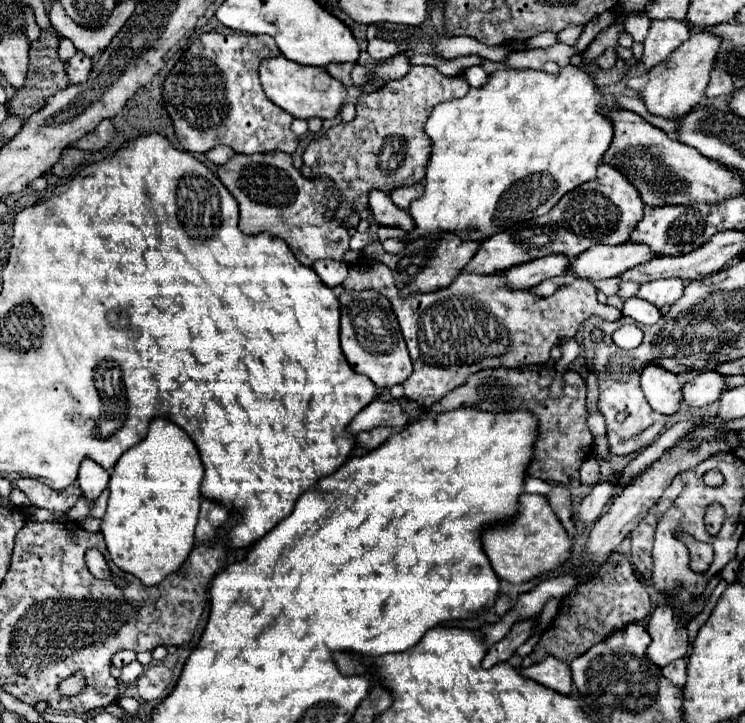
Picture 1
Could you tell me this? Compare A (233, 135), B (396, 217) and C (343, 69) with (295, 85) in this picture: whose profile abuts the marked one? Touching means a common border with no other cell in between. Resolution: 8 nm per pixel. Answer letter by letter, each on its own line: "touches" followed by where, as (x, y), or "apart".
A: touches (265, 92)
B: apart
C: touches (336, 77)

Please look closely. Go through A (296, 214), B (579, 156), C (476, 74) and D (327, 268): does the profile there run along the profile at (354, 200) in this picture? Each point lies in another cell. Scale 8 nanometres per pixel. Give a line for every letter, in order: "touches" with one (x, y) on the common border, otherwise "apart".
A: touches (329, 179)
B: touches (429, 135)
C: touches (466, 79)
D: apart

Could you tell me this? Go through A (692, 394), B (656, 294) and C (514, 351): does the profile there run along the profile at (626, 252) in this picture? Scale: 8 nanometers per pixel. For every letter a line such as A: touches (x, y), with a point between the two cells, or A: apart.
A: apart
B: apart
C: touches (585, 279)

